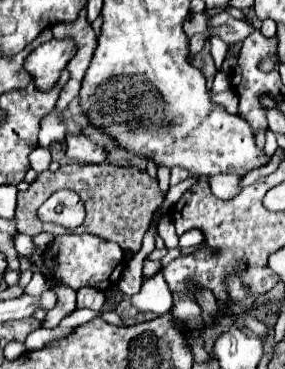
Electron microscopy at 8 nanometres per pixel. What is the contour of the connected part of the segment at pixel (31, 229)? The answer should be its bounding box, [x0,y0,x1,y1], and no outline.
[16,163,164,253]

